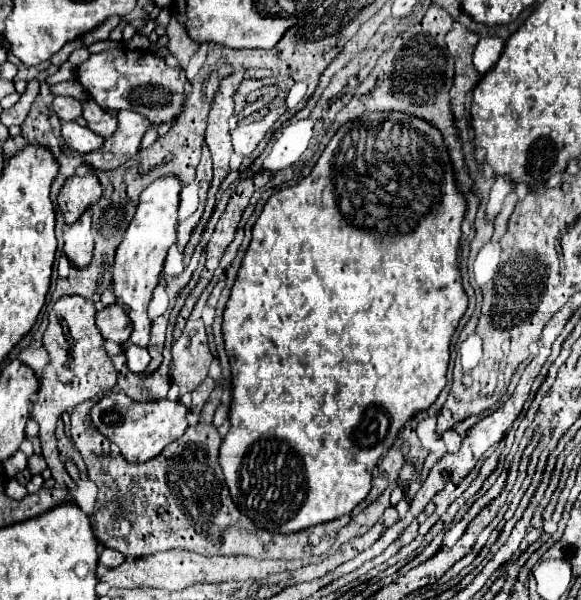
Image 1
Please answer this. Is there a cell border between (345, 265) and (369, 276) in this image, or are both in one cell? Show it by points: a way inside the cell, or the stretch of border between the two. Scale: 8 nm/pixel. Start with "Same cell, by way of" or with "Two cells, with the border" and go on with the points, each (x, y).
Same cell, by way of (352, 277)

